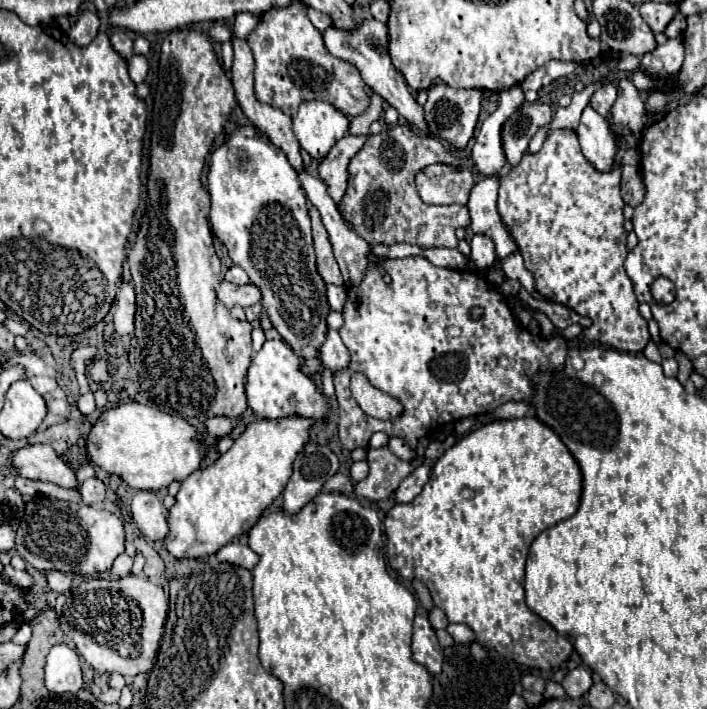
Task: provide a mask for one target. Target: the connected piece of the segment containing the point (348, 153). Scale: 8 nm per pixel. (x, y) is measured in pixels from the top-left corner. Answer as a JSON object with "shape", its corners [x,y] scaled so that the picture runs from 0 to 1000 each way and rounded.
{"shape":[[[529,172],[523,178],[523,186],[515,192],[487,192],[478,197],[470,209],[470,214],[455,226],[453,231],[453,248],[464,260],[464,271],[470,271],[470,279],[475,288],[484,288],[484,279],[492,265],[492,231],[495,226],[509,214],[509,209],[518,203],[518,197],[537,186],[537,175]]]}

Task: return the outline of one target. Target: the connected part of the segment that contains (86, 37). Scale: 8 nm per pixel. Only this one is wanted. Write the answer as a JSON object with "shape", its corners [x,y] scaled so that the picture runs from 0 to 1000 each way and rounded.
{"shape":[[[119,14],[113,20],[113,25],[107,28],[107,34],[102,37],[99,42],[99,56],[107,62],[107,65],[124,65],[136,48],[139,48],[139,39],[141,39],[141,28],[139,28],[139,20],[130,17],[130,14]]]}

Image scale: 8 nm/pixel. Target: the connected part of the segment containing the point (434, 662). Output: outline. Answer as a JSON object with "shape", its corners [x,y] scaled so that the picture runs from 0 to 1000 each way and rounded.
{"shape":[[[588,869],[586,877],[586,906],[583,906],[583,931],[597,937],[611,953],[622,951],[625,942],[625,914],[608,883],[605,872]]]}

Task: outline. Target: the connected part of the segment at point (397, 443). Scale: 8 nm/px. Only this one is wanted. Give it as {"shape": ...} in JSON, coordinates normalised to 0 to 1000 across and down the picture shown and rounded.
{"shape":[[[552,618],[549,632],[566,646],[566,649],[583,649],[588,646],[588,638],[580,632],[580,626],[571,618]]]}

